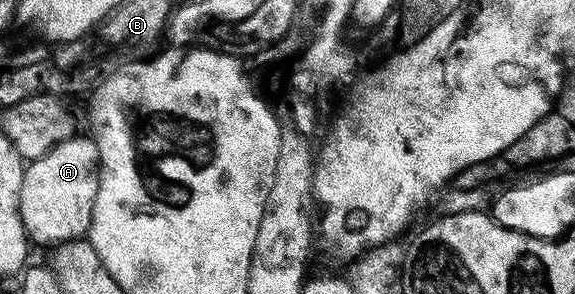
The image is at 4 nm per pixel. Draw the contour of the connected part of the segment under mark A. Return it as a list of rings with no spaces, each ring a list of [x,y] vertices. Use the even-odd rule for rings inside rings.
[[[82,136],[70,137],[64,143],[52,147],[52,151],[48,151],[48,155],[29,162],[25,166],[26,174],[22,184],[22,222],[26,227],[26,236],[35,246],[57,247],[64,241],[76,241],[89,234],[96,195],[100,191],[102,156],[98,150],[97,140],[93,136]]]

